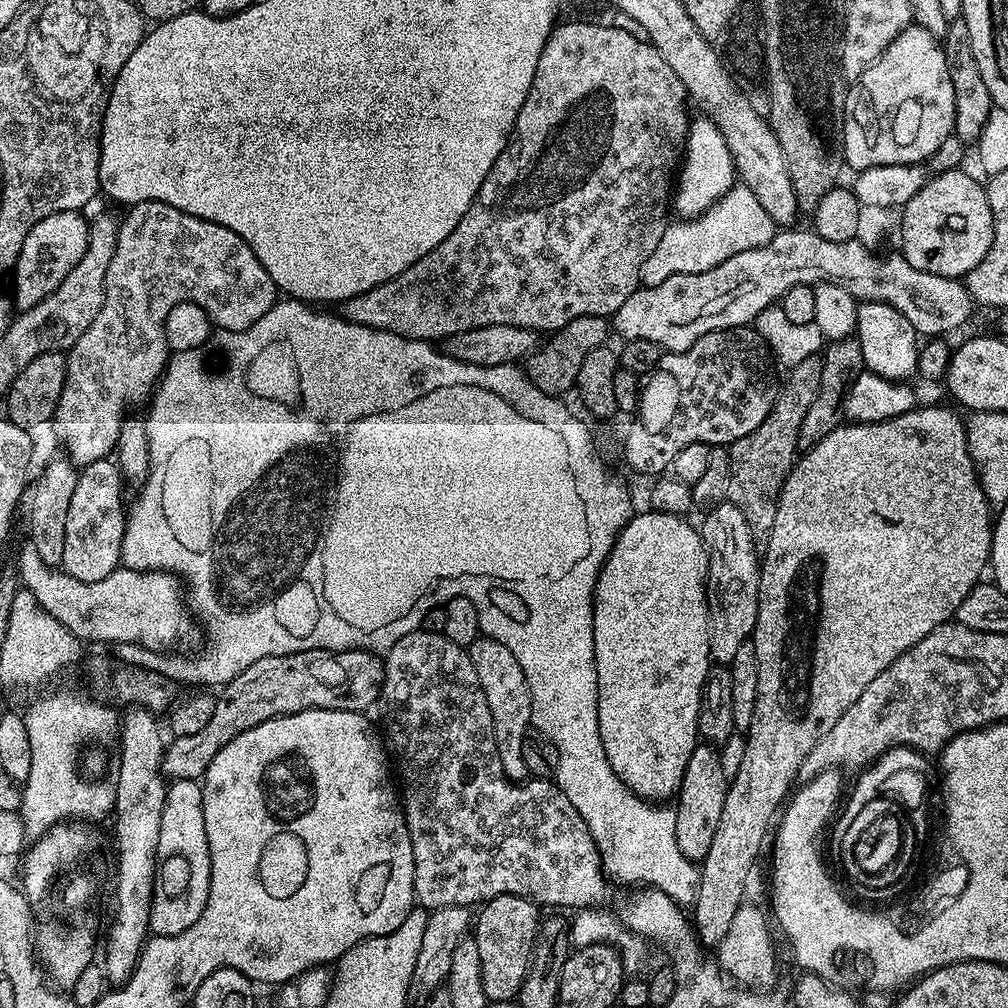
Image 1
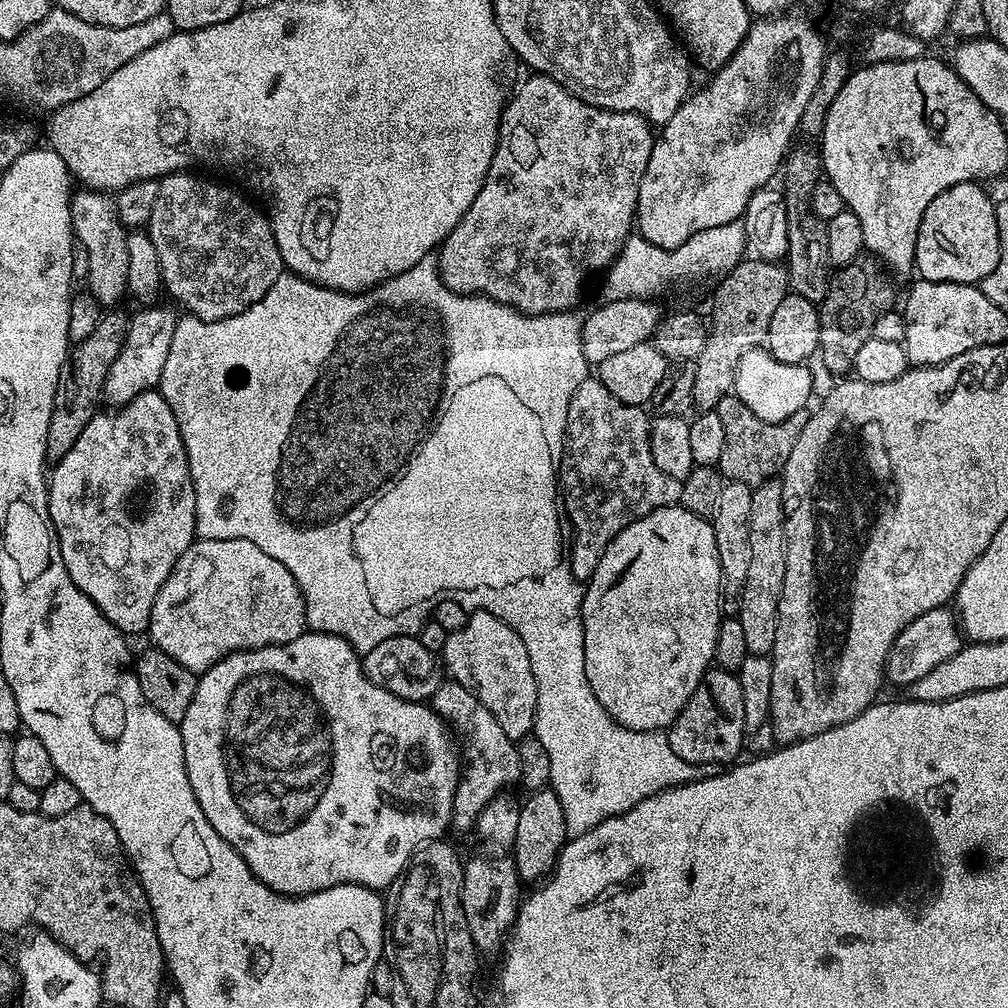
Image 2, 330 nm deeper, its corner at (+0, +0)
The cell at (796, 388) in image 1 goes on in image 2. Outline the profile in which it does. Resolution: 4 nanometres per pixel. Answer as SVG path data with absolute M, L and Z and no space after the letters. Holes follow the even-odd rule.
M735 394L723 396L715 411L718 418L722 418L722 427L726 434L718 465L720 475L725 481L737 480L753 486L764 484L783 473L790 458L790 450L794 450L794 442L798 442L798 434L802 434L802 426L806 426L810 415L809 409L803 408L790 414L790 418L782 422L766 422L755 416Z

